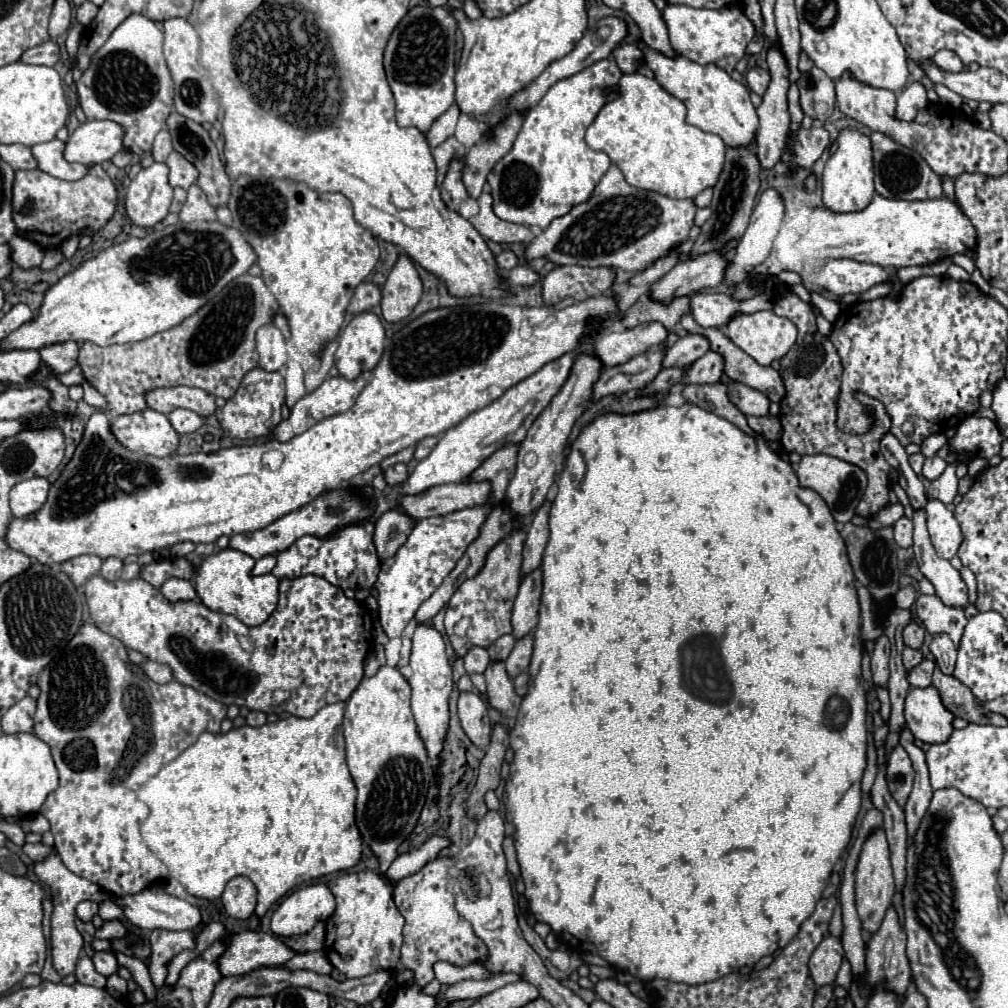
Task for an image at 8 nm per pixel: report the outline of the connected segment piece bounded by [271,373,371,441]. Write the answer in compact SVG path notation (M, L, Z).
M363 373L363 375L361 375L359 379L355 379L355 381L347 381L345 377L331 377L331 379L323 381L323 385L321 385L319 389L315 389L313 393L301 397L301 399L293 405L289 419L281 421L281 423L271 431L271 435L273 435L277 441L289 441L291 437L295 437L295 435L303 433L303 431L307 431L311 425L315 425L315 423L321 421L321 419L331 417L331 415L337 415L337 413L345 413L347 409L351 409L351 407L355 405L355 401L357 401L361 389L365 387L365 379L369 381L369 379L371 379L371 373Z

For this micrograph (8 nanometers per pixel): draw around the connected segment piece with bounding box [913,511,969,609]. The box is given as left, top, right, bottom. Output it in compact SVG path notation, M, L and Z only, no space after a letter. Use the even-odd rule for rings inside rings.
M915 511L913 523L915 523L913 551L915 551L915 559L917 559L921 573L933 583L937 597L945 605L963 609L969 603L967 585L961 579L959 571L947 559L937 557L937 553L929 541L929 533L927 533L927 525L925 525L925 511Z

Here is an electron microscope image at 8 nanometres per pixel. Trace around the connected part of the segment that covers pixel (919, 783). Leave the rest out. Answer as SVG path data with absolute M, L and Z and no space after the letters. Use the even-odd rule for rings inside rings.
M903 729L899 743L905 747L905 751L909 753L911 761L913 761L913 769L915 769L915 785L913 791L907 799L905 805L905 817L907 817L907 839L911 845L911 837L915 837L915 829L919 829L919 821L925 817L927 809L929 809L929 801L931 801L931 785L929 785L929 773L927 773L927 765L925 765L925 753L913 745L913 735L909 729Z

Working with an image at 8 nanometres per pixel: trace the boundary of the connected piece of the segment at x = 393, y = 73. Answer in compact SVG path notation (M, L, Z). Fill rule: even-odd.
M423 5L413 7L395 27L385 49L385 73L395 95L399 127L417 127L421 133L427 133L431 123L441 117L455 101L455 29L457 21L449 15L447 9Z

